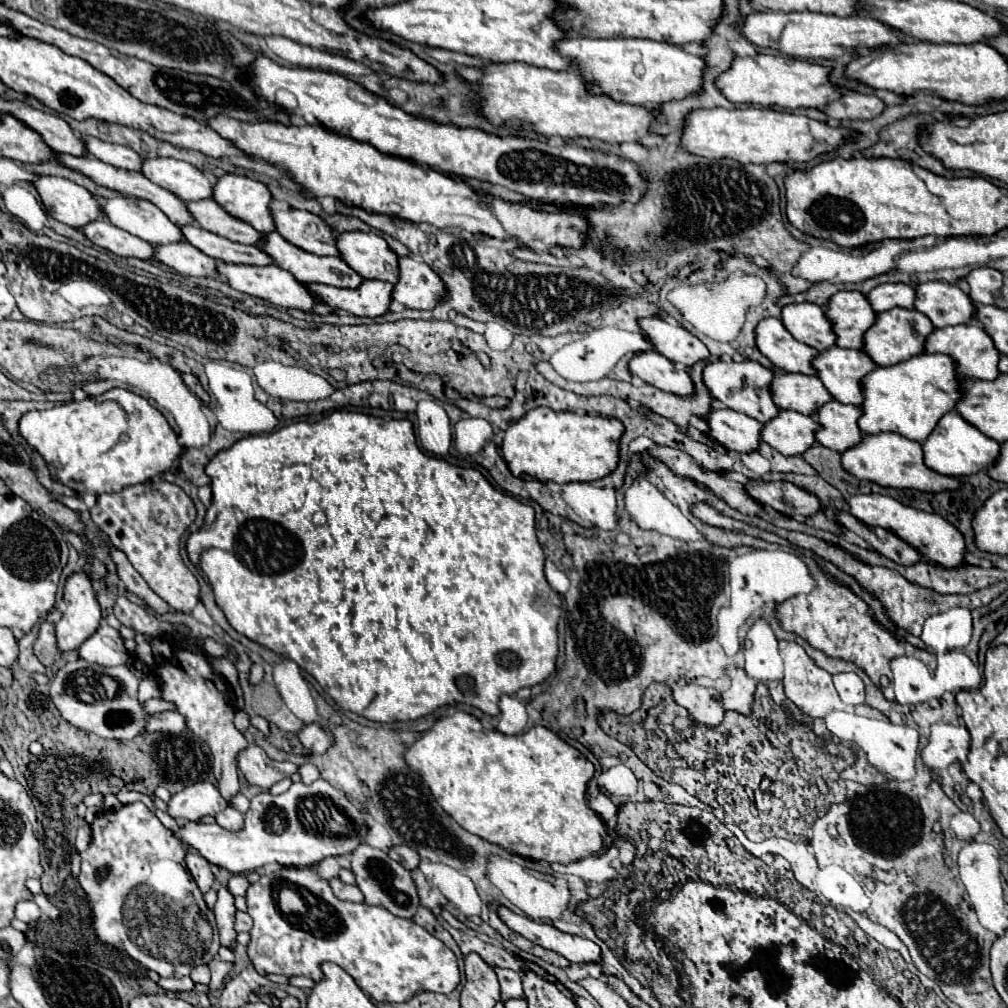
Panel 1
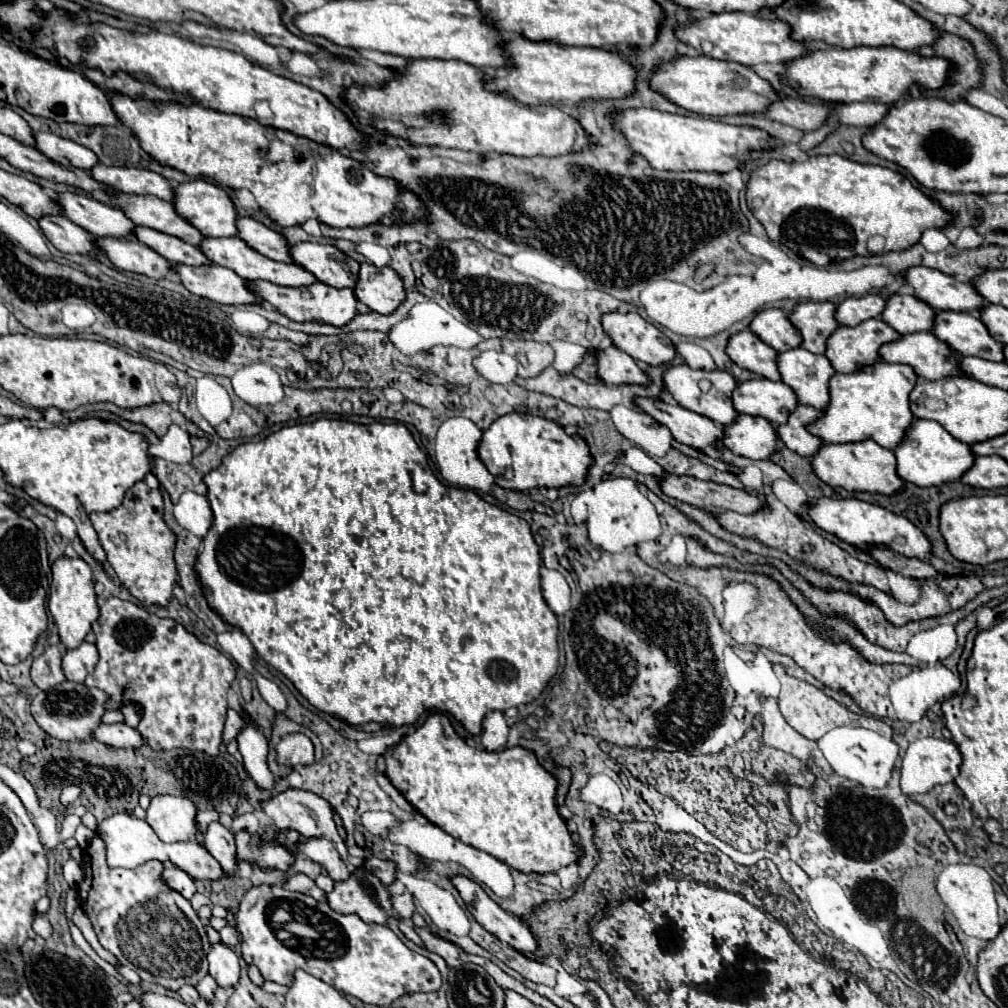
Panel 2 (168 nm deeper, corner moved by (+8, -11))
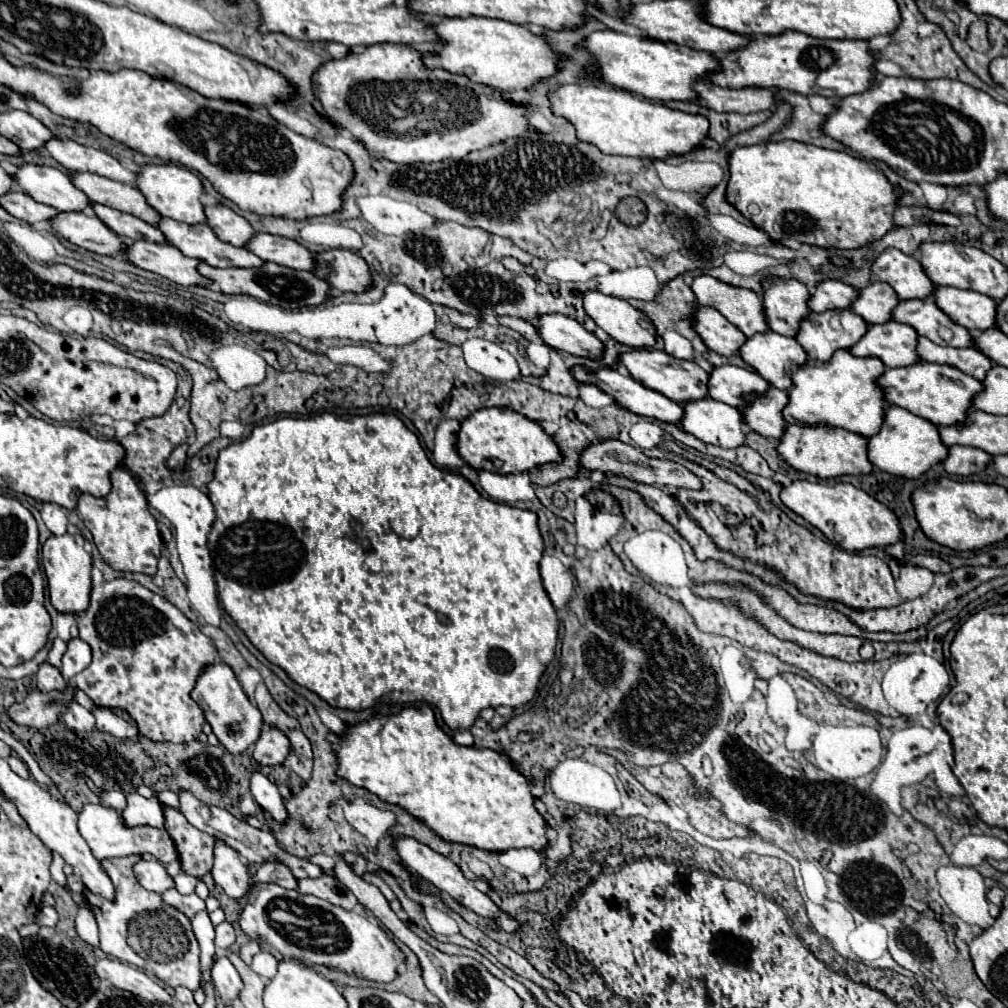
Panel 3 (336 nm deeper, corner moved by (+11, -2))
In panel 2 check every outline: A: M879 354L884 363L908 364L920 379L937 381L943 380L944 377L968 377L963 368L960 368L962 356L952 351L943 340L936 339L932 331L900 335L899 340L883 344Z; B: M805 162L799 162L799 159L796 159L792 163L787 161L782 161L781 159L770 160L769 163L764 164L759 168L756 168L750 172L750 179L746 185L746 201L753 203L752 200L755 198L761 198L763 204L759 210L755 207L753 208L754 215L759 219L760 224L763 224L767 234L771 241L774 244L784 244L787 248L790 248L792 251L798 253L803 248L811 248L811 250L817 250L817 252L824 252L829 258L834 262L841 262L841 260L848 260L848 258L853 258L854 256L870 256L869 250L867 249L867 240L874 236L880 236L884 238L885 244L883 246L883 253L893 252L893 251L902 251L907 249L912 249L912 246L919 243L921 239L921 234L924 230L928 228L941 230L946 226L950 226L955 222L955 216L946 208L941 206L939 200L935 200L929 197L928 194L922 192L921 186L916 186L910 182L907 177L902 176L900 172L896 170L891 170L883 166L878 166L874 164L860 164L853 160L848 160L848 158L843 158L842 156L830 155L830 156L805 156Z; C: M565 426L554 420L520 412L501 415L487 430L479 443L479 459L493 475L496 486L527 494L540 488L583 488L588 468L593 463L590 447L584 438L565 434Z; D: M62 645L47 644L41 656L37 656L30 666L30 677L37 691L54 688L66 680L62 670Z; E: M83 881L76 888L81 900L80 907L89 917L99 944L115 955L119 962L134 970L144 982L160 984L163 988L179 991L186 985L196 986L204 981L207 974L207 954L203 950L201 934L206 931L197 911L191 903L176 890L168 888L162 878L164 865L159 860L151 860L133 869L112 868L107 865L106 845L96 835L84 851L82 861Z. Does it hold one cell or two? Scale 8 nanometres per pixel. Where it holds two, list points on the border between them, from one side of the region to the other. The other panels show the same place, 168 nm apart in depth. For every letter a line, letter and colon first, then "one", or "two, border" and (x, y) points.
A: one
B: one
C: one
D: one
E: one

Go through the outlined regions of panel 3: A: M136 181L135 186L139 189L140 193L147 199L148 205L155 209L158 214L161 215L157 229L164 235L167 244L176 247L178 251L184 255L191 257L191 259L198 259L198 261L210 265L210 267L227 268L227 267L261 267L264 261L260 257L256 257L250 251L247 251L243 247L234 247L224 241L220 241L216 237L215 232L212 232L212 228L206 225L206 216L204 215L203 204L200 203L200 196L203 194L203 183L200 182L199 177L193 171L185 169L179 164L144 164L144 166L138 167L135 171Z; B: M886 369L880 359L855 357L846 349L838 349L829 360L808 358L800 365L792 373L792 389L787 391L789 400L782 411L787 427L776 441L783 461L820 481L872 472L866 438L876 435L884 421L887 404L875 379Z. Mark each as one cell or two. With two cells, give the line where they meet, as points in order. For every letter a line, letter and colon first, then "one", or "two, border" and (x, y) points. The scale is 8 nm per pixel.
A: two, border (161, 216), (168, 216), (189, 224), (204, 223)
B: two, border (787, 424), (828, 424), (851, 430), (865, 438)

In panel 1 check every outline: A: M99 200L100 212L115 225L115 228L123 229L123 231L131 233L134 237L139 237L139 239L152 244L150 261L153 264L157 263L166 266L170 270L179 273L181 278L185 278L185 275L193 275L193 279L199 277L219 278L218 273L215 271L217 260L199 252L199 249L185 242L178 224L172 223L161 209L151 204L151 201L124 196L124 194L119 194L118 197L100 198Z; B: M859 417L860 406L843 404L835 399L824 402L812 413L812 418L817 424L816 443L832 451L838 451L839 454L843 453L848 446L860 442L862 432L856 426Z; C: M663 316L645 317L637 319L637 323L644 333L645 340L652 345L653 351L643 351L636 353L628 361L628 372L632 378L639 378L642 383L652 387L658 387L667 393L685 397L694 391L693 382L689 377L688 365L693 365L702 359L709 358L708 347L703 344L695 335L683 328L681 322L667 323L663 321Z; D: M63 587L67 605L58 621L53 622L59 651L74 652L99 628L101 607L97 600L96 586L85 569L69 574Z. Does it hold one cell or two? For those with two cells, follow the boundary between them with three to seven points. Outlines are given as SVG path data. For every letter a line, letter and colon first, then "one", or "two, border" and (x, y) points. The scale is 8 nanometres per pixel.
A: two, border (184, 240), (168, 242), (152, 244)
B: one
C: two, border (653, 350), (669, 360), (686, 367)
D: one

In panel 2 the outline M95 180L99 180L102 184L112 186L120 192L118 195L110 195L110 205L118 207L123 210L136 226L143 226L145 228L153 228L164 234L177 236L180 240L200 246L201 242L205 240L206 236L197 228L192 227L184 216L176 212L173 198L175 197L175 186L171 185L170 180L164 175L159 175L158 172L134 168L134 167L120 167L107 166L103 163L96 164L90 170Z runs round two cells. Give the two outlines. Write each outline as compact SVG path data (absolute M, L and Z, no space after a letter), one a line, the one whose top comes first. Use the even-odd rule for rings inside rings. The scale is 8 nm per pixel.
M103 163L96 164L90 170L95 180L102 184L112 186L118 192L132 195L150 195L160 200L173 202L175 197L175 186L171 185L170 180L158 172L134 168L107 166Z
M119 193L110 195L110 205L123 210L136 226L153 228L164 234L177 236L180 240L200 246L206 236L192 227L184 216L176 212L173 202L155 196Z

